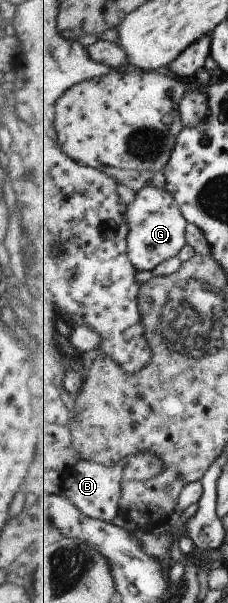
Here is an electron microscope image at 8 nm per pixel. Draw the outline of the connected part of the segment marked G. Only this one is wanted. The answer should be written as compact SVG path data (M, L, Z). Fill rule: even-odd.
M147 186L137 191L135 200L128 204L129 256L138 270L155 270L162 262L178 256L187 242L187 224L181 207L175 197L166 188Z

